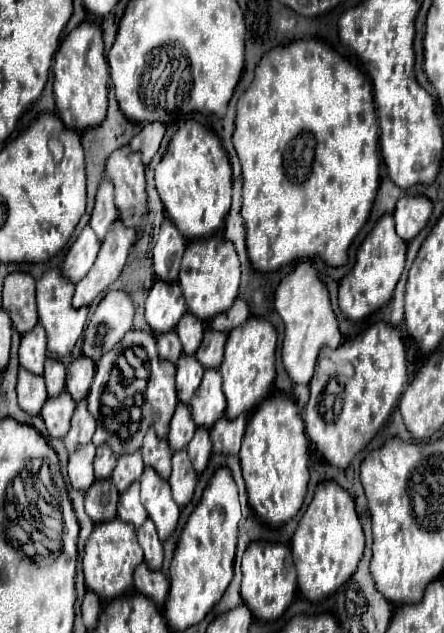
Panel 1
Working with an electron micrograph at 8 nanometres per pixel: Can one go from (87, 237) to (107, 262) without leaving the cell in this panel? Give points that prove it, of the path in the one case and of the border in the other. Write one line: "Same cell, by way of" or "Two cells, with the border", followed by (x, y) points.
Two cells, with the border (76, 282), (81, 281), (88, 274), (88, 271), (90, 271), (92, 265), (94, 265), (94, 263), (96, 262), (98, 253), (100, 252), (101, 240)

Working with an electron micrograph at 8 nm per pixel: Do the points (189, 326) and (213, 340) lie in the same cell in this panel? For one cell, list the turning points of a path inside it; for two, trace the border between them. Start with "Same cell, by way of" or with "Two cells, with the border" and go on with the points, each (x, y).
Two cells, with the border (195, 355), (196, 351), (198, 350), (198, 347), (200, 346), (200, 343), (202, 342), (205, 326), (207, 324)

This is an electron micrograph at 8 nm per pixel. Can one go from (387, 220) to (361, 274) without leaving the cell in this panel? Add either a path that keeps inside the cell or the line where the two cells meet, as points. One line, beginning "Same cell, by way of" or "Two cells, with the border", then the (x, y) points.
Same cell, by way of (384, 262), (361, 278)

